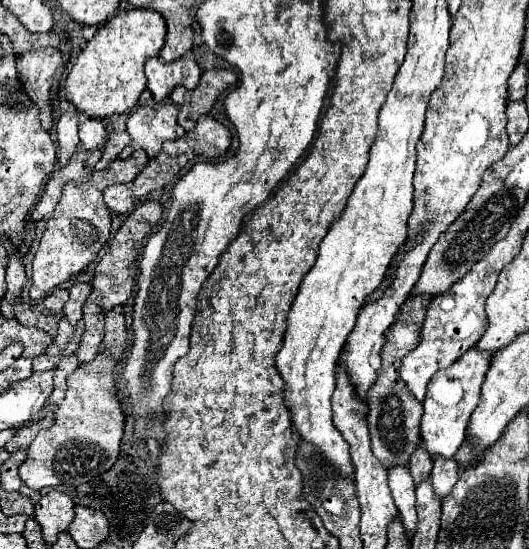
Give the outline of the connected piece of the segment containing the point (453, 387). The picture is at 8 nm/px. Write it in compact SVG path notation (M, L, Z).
M471 347L467 355L459 357L459 363L453 363L451 367L433 375L431 383L427 385L427 395L423 401L425 413L421 419L421 437L431 455L443 455L449 459L463 443L469 417L479 403L481 385L485 373L489 371L491 357L493 355L487 355L487 351L479 351L477 347Z

